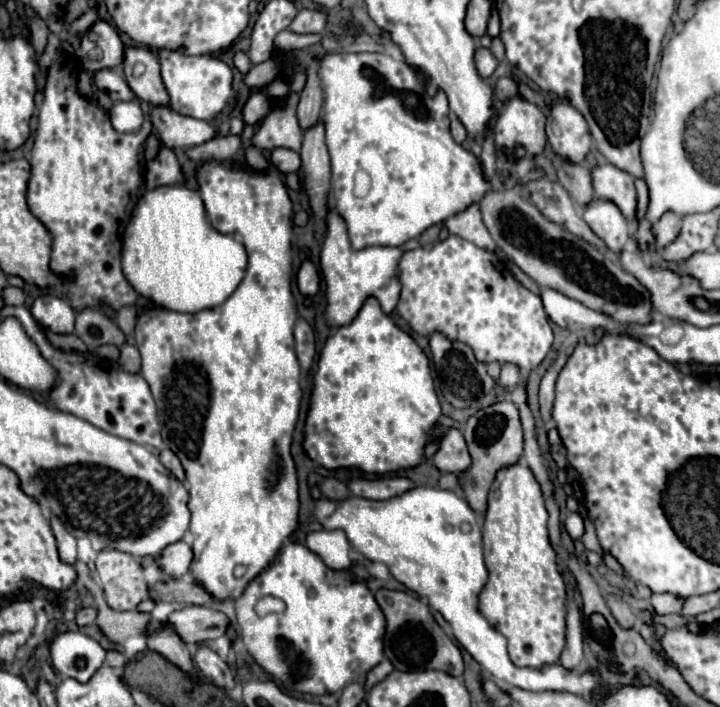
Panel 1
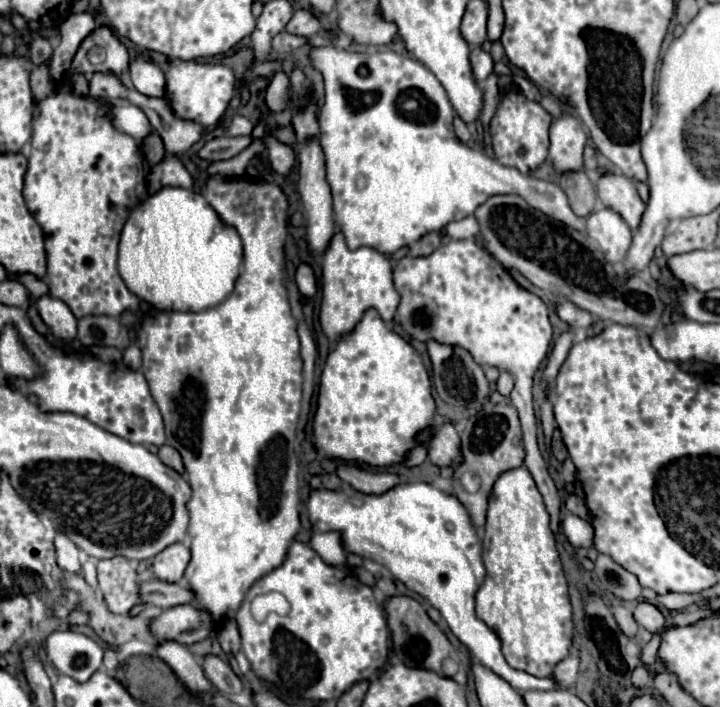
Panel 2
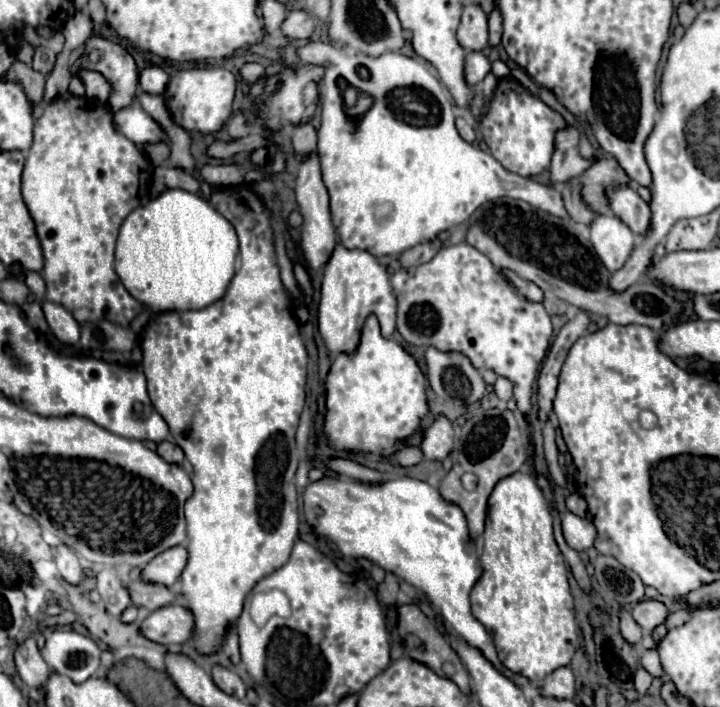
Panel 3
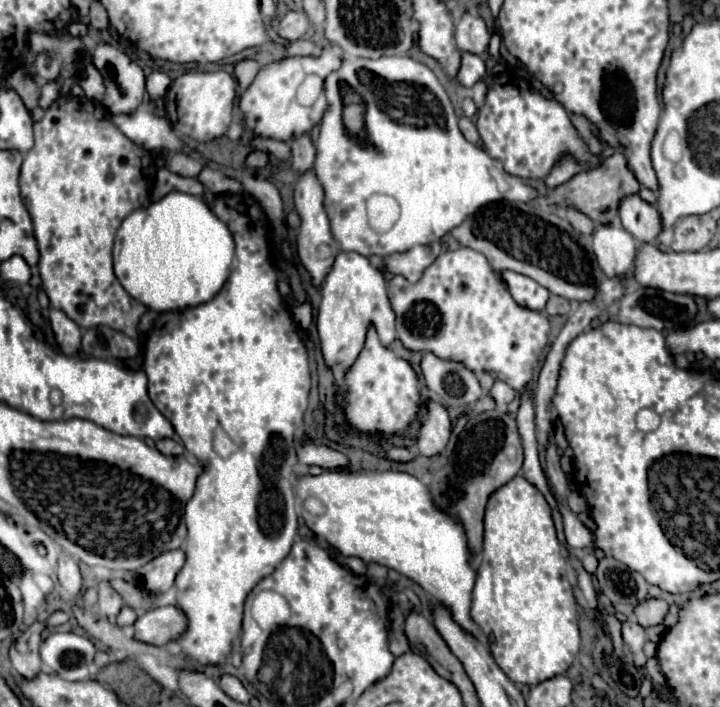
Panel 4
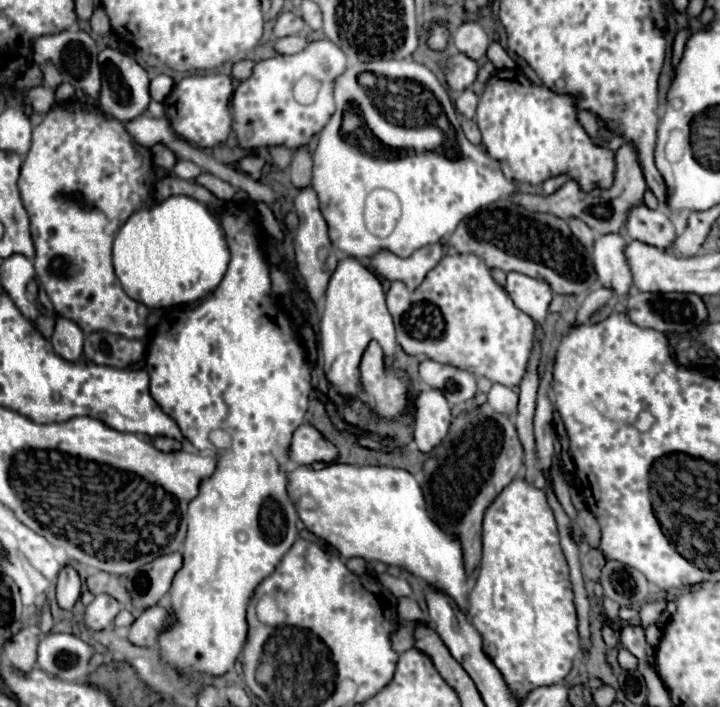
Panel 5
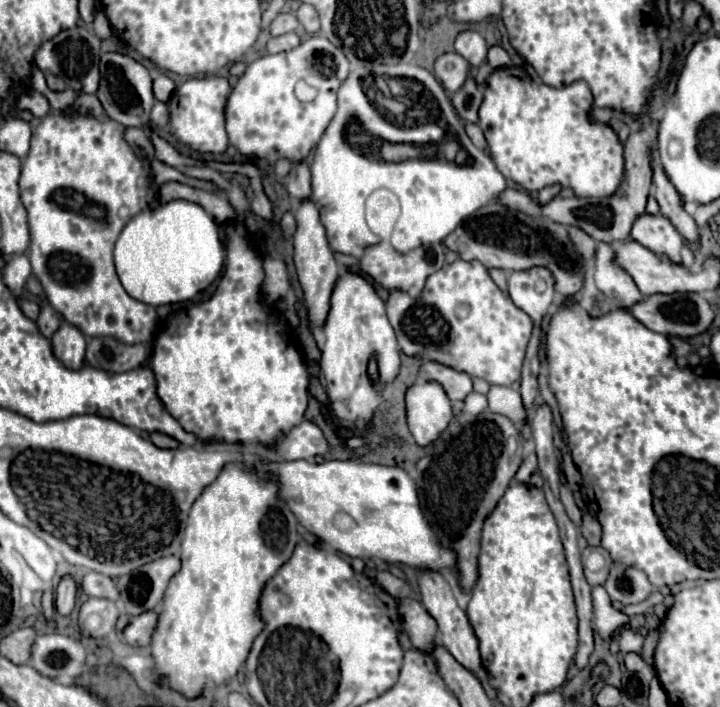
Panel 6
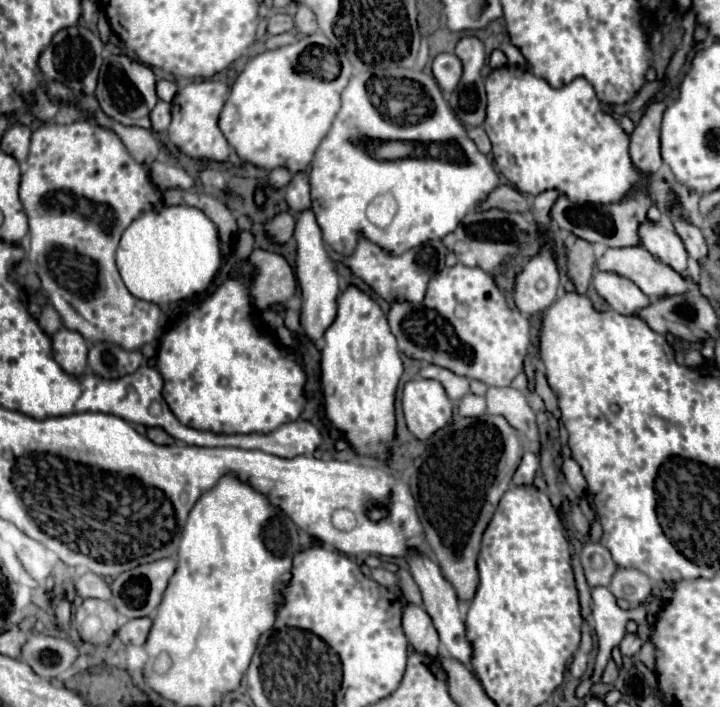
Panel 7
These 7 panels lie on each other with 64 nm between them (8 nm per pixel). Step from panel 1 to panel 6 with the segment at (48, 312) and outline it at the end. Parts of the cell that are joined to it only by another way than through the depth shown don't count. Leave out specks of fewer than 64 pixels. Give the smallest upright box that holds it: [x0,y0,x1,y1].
[52,322,86,370]

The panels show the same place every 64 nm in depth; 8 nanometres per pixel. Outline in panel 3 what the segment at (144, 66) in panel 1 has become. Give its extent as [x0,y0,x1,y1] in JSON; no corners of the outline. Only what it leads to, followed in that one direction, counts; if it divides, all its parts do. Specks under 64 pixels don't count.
[138,66,168,94]

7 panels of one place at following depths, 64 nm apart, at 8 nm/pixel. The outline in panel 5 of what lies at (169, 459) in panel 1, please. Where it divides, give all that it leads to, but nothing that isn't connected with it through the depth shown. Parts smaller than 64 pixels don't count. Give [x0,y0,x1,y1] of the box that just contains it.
[154,436,182,452]

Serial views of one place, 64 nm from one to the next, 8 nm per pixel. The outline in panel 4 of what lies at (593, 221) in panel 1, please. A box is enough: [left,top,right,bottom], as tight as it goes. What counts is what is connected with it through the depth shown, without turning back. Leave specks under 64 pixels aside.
[592,222,636,276]

